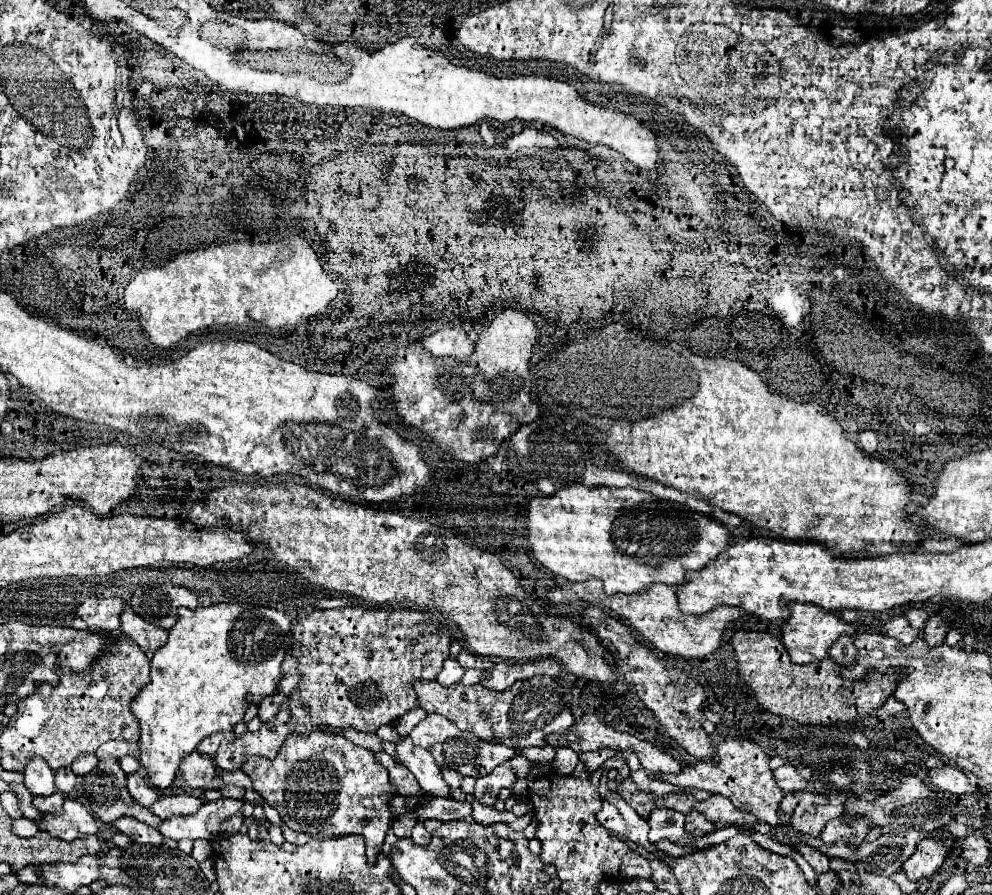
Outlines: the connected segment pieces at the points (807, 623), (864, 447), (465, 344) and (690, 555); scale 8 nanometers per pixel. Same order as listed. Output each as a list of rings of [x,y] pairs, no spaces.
[[[789,603],[789,619],[781,625],[781,641],[787,647],[787,653],[791,657],[793,663],[805,665],[811,661],[819,661],[827,657],[829,647],[833,645],[833,641],[841,635],[853,635],[857,625],[847,623],[843,619],[839,619],[835,613],[827,613],[825,609],[817,609],[817,605],[811,603]]]
[[[863,431],[859,435],[859,447],[863,453],[867,455],[873,455],[877,451],[877,445],[879,445],[879,437],[875,431]]]
[[[453,327],[453,329],[441,329],[429,337],[423,337],[421,343],[425,349],[433,353],[433,357],[453,355],[457,359],[469,359],[473,355],[475,337],[461,327]]]
[[[581,483],[565,485],[549,497],[535,497],[529,503],[527,531],[535,559],[541,561],[549,571],[565,577],[567,581],[587,581],[591,577],[601,579],[605,593],[609,595],[631,595],[655,583],[669,583],[673,587],[683,585],[687,571],[703,569],[703,565],[713,561],[731,545],[729,531],[723,525],[685,507],[679,511],[679,503],[659,499],[633,487],[611,489],[605,485],[585,487]]]

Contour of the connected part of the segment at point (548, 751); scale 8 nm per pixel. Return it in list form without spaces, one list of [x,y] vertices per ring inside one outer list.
[[[545,745],[545,747],[531,747],[531,749],[525,749],[523,755],[529,759],[529,761],[537,761],[537,763],[551,763],[555,759],[555,749],[551,745]]]

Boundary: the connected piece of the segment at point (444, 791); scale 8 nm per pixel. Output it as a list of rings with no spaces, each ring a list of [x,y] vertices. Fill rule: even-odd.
[[[401,737],[395,745],[397,761],[407,767],[419,781],[423,791],[435,791],[437,795],[449,795],[449,785],[441,777],[439,765],[433,761],[427,749],[413,745],[409,737]]]

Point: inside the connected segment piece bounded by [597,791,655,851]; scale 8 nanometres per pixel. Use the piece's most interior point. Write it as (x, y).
(623, 820)

